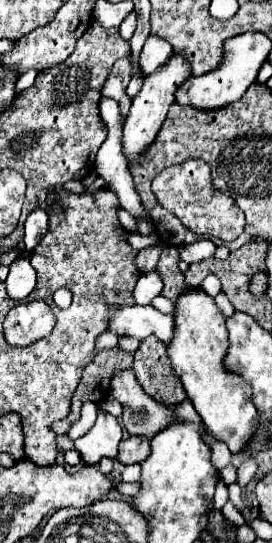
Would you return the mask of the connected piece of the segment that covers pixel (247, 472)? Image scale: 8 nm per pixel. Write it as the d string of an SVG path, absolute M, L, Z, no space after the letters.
M250 457L248 461L244 461L244 463L238 467L236 483L238 483L240 487L248 485L248 481L254 477L254 473L256 473L256 459L254 459L254 457Z

